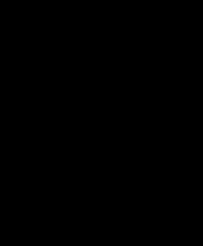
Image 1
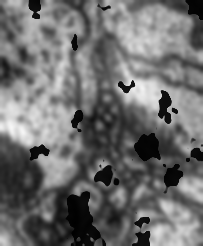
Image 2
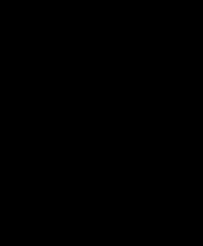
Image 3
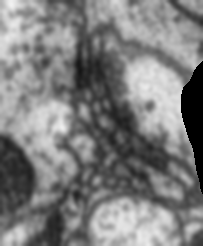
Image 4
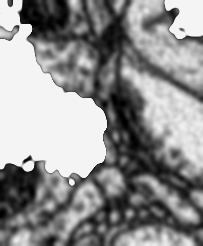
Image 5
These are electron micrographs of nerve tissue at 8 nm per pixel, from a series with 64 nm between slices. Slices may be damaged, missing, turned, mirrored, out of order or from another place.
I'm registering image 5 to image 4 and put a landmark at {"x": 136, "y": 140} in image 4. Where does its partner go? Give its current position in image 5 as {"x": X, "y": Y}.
{"x": 155, "y": 169}

